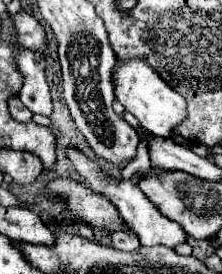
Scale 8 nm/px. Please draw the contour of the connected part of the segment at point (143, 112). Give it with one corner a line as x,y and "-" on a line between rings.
140,59
132,61
118,61
112,71
114,77
114,87
116,87
116,99
126,107
128,113
132,113
140,125
156,135
156,137
170,137
172,129
180,125
186,117
186,101
180,93
176,93
172,87
168,87
158,73

